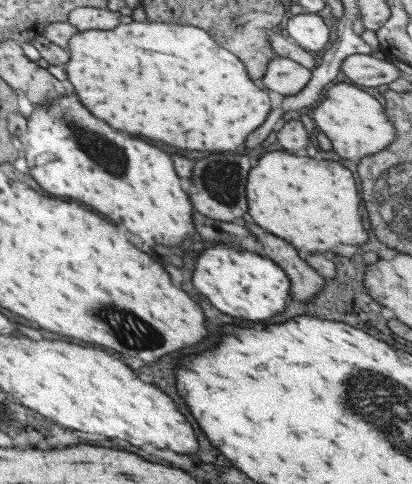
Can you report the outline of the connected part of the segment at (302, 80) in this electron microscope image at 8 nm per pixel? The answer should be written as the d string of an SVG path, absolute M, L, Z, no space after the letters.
M277 57L268 62L263 76L263 85L283 96L299 94L308 83L312 82L312 72L302 64L287 57Z

